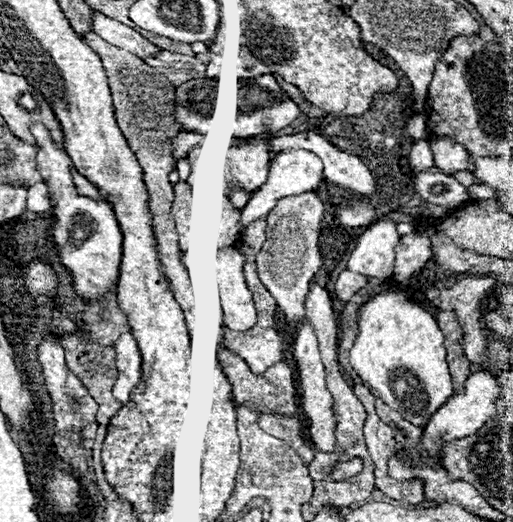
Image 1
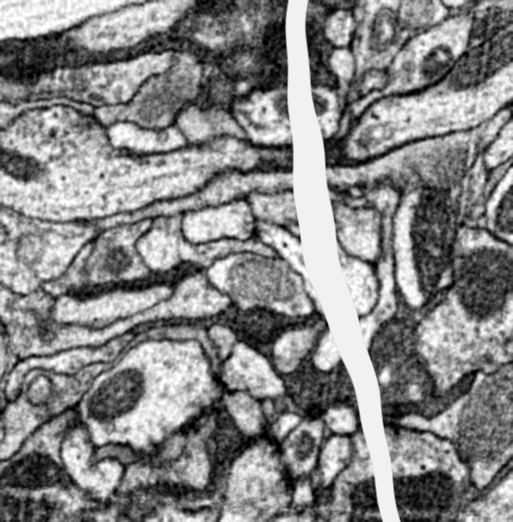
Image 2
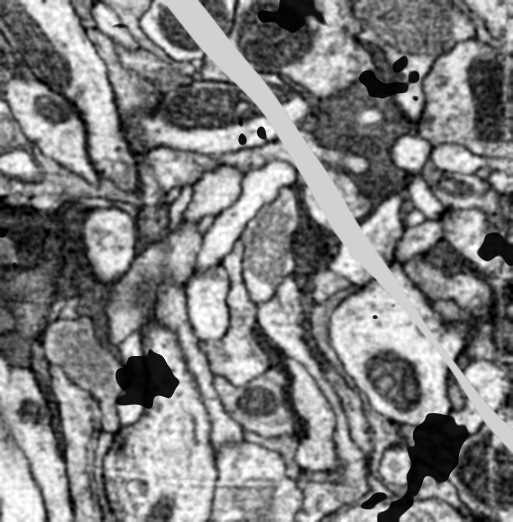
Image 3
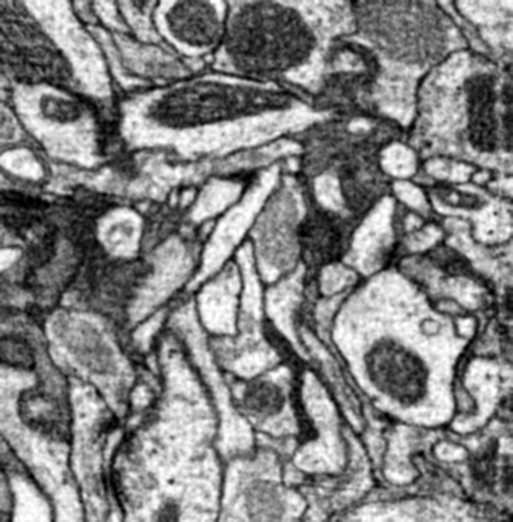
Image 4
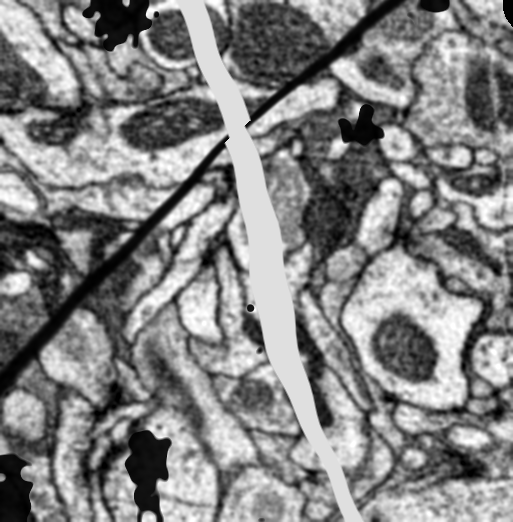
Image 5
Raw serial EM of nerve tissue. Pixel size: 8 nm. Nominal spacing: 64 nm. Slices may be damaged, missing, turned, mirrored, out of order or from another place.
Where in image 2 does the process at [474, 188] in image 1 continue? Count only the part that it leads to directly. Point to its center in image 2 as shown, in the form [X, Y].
[302, 497]

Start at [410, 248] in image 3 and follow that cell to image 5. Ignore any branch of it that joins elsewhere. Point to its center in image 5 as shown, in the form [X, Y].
[438, 221]

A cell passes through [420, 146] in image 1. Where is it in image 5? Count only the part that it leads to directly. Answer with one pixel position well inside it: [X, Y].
[396, 144]

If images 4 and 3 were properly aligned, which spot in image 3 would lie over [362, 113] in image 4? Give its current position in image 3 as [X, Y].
[368, 108]

